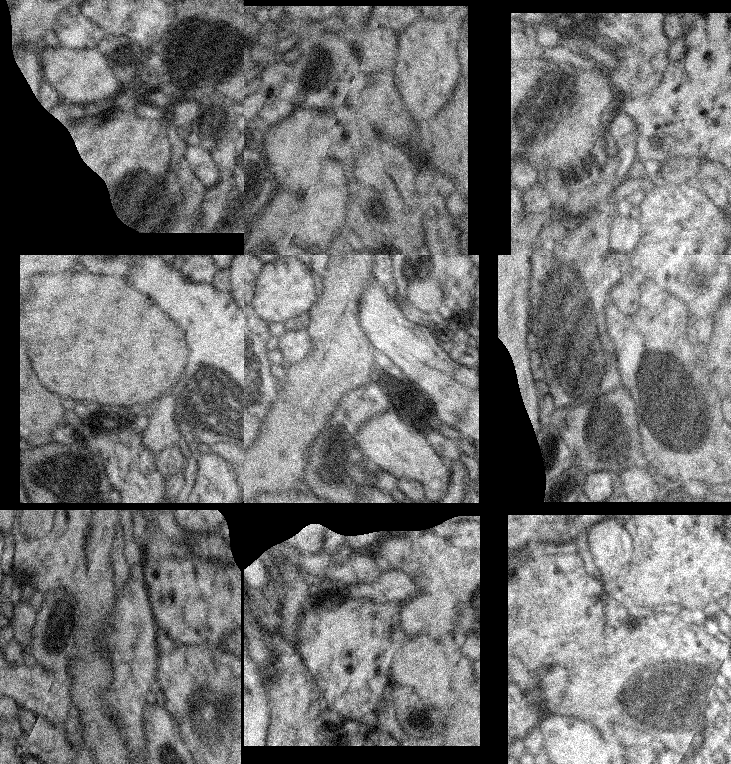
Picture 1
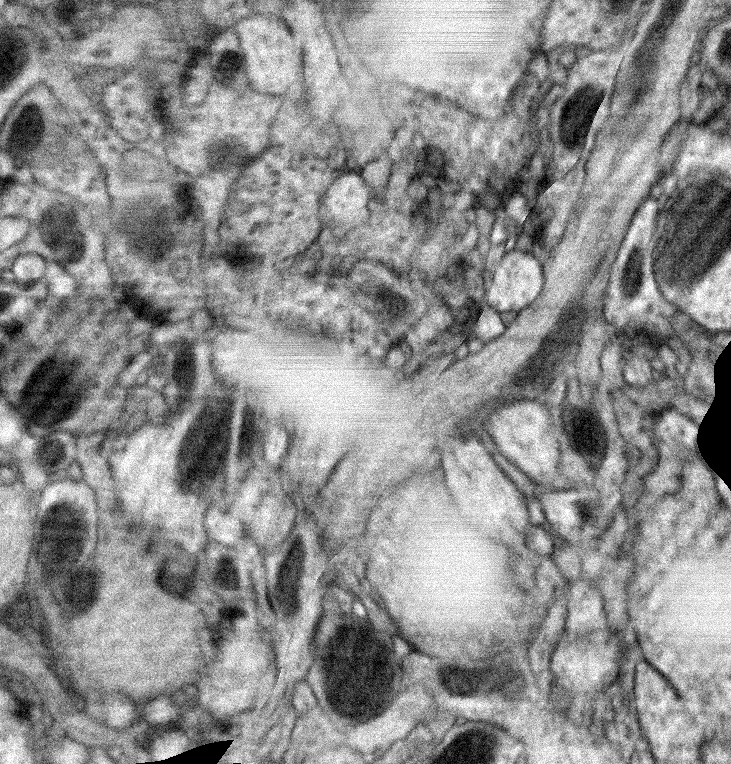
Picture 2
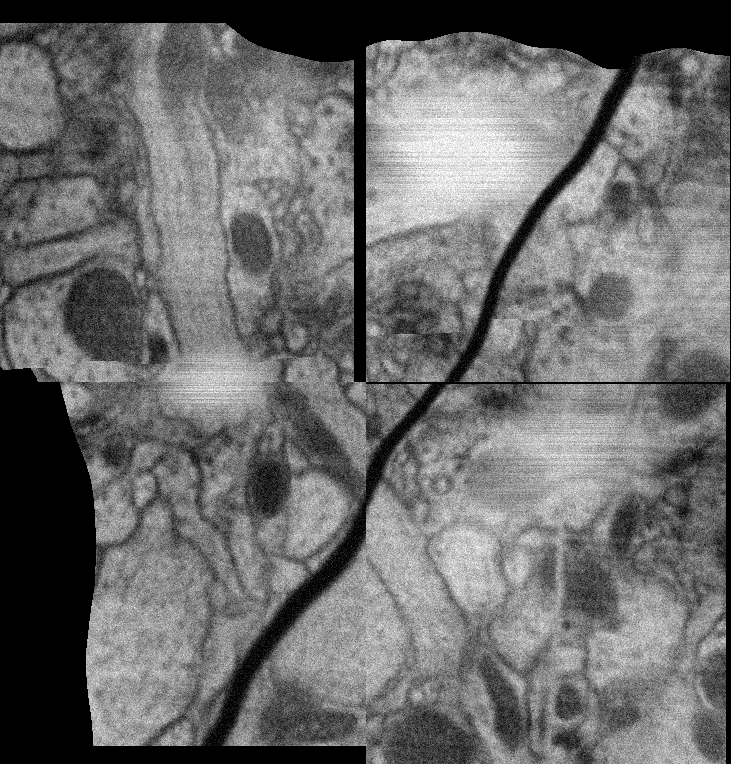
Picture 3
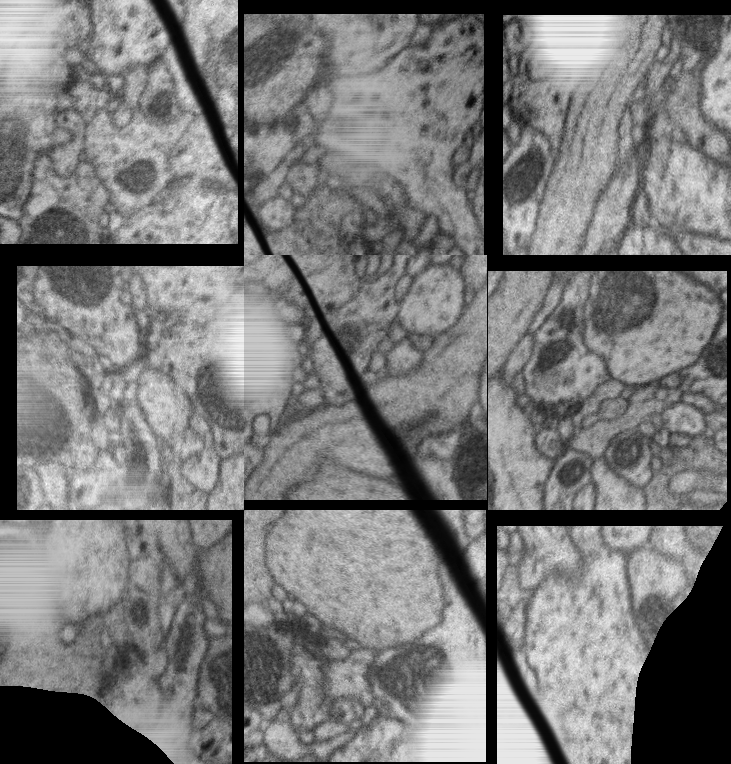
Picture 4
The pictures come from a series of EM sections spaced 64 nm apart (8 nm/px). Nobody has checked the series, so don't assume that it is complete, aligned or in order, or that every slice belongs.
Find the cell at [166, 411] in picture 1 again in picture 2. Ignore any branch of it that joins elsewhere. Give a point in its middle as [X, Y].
[417, 705]

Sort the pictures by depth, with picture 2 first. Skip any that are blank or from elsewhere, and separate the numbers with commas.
2, 3, 4, 1

